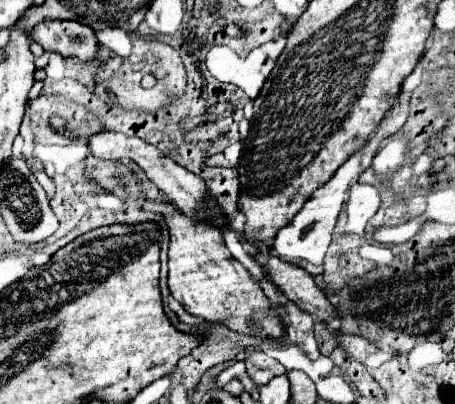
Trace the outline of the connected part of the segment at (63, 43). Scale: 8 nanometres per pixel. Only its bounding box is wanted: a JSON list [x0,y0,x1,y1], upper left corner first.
[31,21,99,61]

